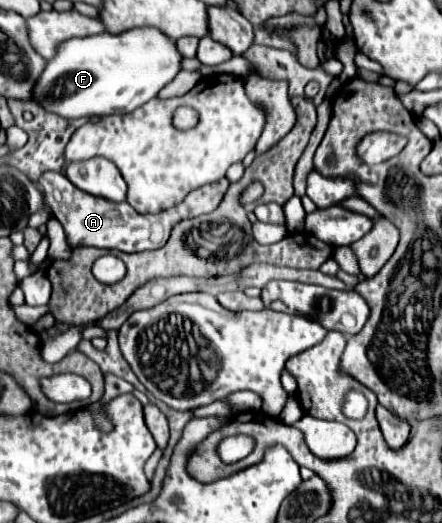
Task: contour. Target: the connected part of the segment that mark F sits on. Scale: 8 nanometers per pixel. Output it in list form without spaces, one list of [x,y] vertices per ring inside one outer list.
[[[133,28],[123,34],[97,34],[85,38],[71,38],[63,46],[55,58],[51,58],[35,86],[35,102],[45,110],[55,112],[63,118],[81,118],[81,116],[105,116],[105,114],[127,114],[135,108],[143,106],[151,98],[159,94],[159,90],[169,84],[181,72],[183,56],[177,50],[175,40],[165,36],[157,28]]]

